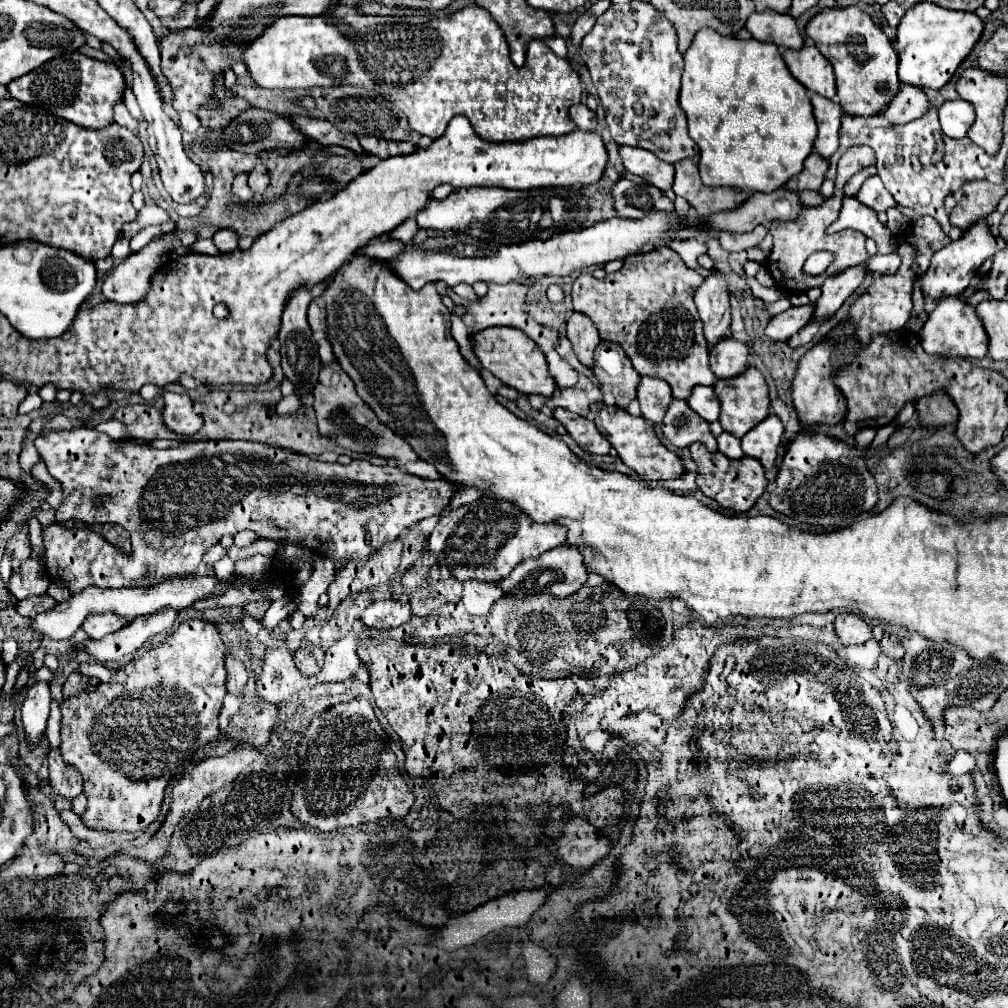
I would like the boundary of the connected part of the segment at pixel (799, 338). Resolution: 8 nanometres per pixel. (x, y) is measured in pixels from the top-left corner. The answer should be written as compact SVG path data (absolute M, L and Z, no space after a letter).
M830 314L828 317L825 317L818 322L804 326L798 333L794 334L789 339L788 344L790 347L797 348L811 342L814 336L818 333L821 325L830 320L833 316L834 314Z

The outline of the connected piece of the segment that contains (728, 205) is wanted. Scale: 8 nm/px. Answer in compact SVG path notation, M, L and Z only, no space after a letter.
M688 157L676 163L672 191L678 197L684 197L700 217L710 217L712 213L732 209L744 203L744 199L748 197L748 193L736 189L706 187L698 175L698 157Z

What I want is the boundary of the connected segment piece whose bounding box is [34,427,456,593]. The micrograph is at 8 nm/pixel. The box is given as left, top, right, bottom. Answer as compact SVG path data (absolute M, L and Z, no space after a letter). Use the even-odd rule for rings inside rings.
M80 427L42 433L34 445L46 463L48 473L60 481L64 491L64 499L56 507L56 523L42 525L44 565L48 579L64 583L70 593L78 593L88 585L130 587L130 583L136 583L140 587L150 587L160 585L166 579L192 575L202 563L202 555L212 545L216 545L224 535L236 535L244 529L274 541L302 543L316 555L326 555L336 563L366 561L382 545L392 543L404 527L410 527L414 521L440 515L448 507L456 489L456 485L446 479L430 481L408 473L404 473L402 479L402 471L392 465L376 467L368 461L356 459L350 465L324 463L252 441L198 441L176 449L154 449L138 439L112 439L90 427ZM302 473L306 475L306 493L294 493L292 489L298 485ZM98 491L112 495L102 509L92 507L92 499ZM68 519L80 519L88 525L122 525L130 533L132 555L122 553L122 549L116 549L92 529L64 531L58 527L58 523ZM366 529L372 533L370 545L364 543Z

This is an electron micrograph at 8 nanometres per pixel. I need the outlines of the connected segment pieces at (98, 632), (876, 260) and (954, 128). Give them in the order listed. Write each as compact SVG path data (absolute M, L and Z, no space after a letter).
M102 613L102 615L92 615L92 617L88 617L88 621L84 621L82 629L86 631L88 639L102 639L104 635L114 633L114 631L122 629L124 625L126 625L126 621L124 621L122 617Z
M888 253L888 255L872 255L868 259L868 271L870 273L880 273L880 275L892 275L896 273L896 269L900 267L900 257L896 253Z
M954 99L954 101L946 101L940 109L938 109L938 115L940 115L940 125L942 125L942 131L952 137L952 139L962 139L966 137L966 131L968 127L972 125L974 121L974 109L968 101L964 99Z

